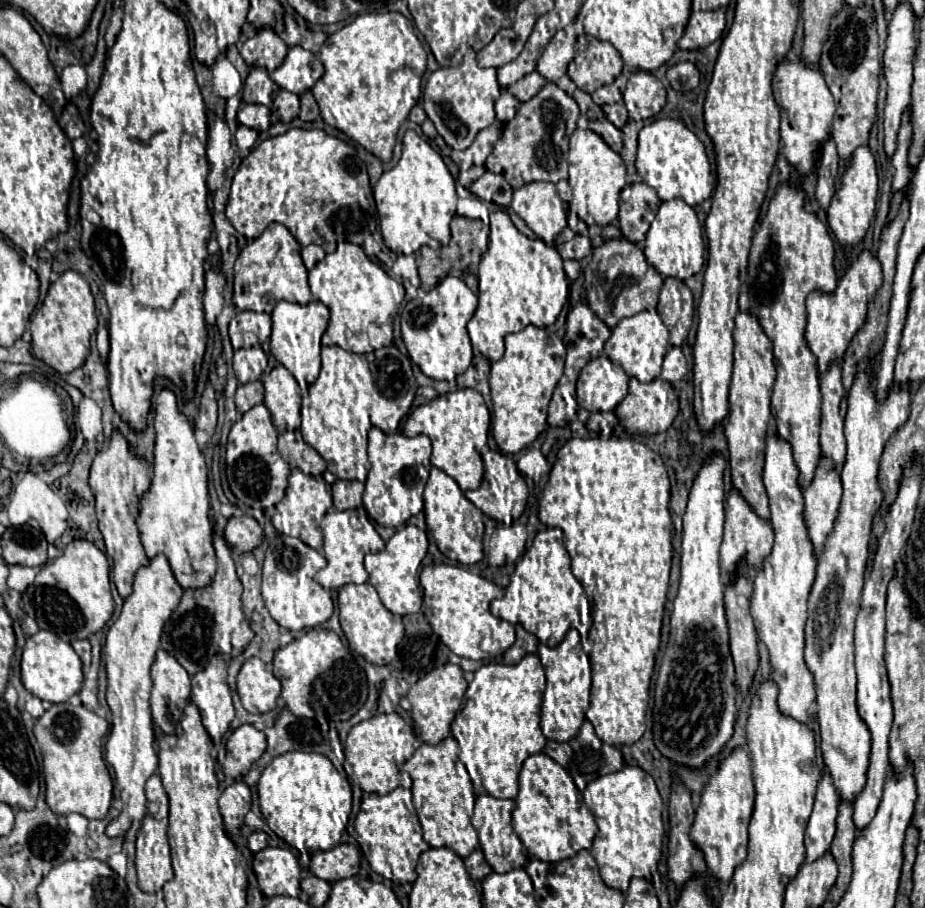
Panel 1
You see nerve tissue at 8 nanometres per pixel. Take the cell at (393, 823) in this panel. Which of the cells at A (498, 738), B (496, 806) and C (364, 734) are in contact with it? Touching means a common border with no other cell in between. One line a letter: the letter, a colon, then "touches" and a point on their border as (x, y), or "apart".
A: apart
B: apart
C: touches (389, 792)

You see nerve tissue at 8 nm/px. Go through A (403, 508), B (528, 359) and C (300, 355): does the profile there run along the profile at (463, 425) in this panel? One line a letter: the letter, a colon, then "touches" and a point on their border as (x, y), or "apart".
A: touches (429, 440)
B: touches (490, 422)
C: apart

